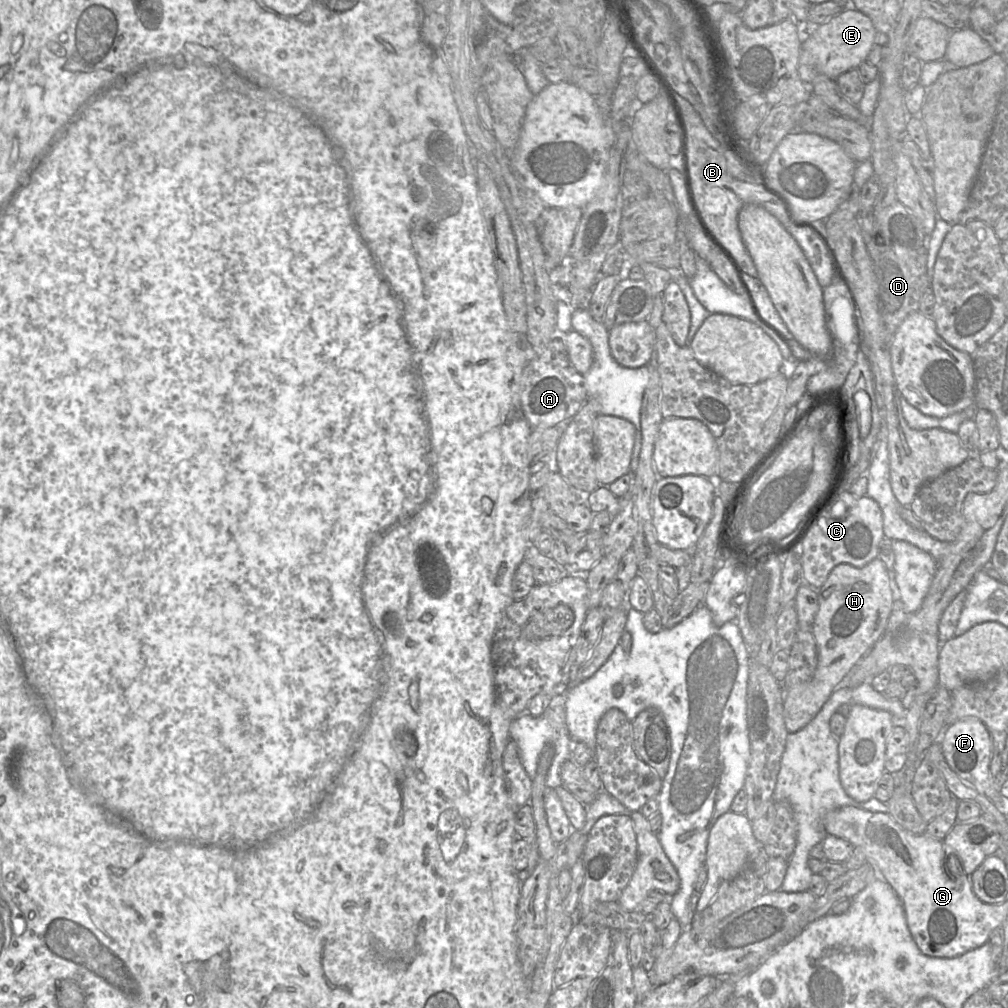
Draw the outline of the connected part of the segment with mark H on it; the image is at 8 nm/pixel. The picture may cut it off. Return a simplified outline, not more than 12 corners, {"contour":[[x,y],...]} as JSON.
{"contour":[[876,557],[837,565],[812,628],[817,668],[785,687],[798,732],[885,634],[894,601]]}

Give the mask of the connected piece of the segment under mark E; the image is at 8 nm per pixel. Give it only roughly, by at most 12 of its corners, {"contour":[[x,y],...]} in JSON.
{"contour":[[850,4],[801,44],[798,73],[837,78],[865,61],[878,32]]}

